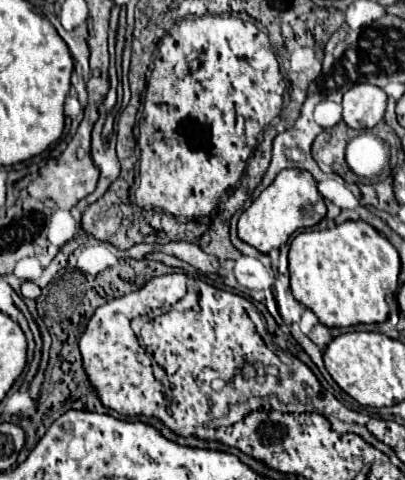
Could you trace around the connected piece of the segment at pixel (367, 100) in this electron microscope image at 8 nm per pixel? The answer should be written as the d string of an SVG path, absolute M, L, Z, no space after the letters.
M361 83L343 95L343 121L357 131L375 127L385 113L387 95L381 87Z

